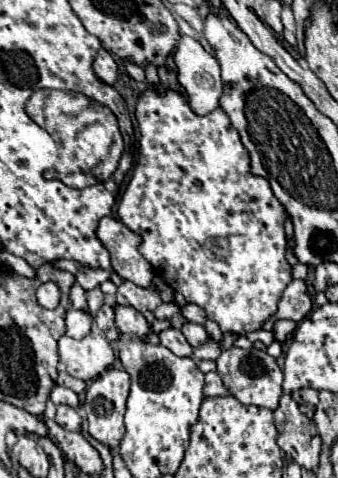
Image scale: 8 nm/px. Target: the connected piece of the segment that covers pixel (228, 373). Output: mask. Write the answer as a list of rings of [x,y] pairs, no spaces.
[[[230,347],[220,353],[216,359],[218,365],[218,375],[226,389],[230,391],[232,397],[242,401],[244,405],[254,405],[254,407],[266,407],[266,409],[278,409],[280,397],[282,397],[282,371],[276,363],[274,357],[270,357],[266,351],[260,349],[238,349]]]

